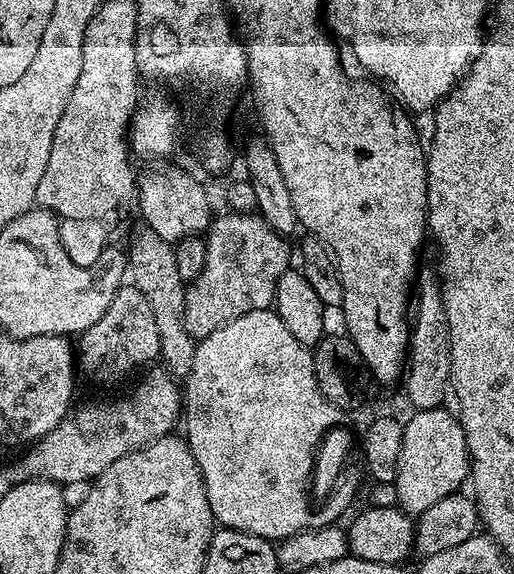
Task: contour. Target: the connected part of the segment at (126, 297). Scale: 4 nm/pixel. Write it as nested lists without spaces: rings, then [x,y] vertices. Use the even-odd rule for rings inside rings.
[[[121,286],[110,306],[106,306],[106,314],[78,336],[79,371],[104,384],[126,379],[135,368],[147,369],[147,364],[159,355],[158,329],[153,311],[146,298],[133,286]]]

